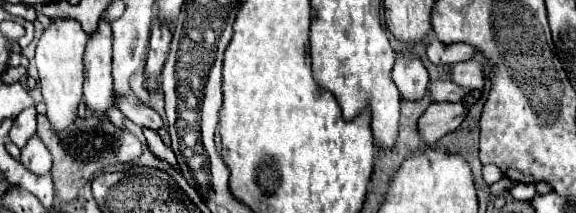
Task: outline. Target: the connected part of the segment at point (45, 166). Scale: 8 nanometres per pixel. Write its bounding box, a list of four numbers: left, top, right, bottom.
[21,135,51,177]

